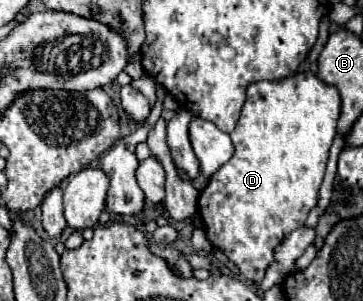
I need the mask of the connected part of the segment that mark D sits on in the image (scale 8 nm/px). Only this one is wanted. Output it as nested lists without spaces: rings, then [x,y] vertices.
[[[296,73],[292,77],[284,77],[280,81],[254,81],[248,85],[246,89],[246,103],[242,107],[242,115],[238,119],[238,125],[236,129],[230,133],[230,139],[234,143],[234,159],[226,161],[206,183],[206,187],[200,191],[200,199],[198,199],[198,213],[204,221],[204,227],[206,227],[206,235],[208,239],[212,241],[212,245],[216,249],[220,249],[230,261],[234,261],[240,269],[240,273],[250,279],[250,281],[256,281],[260,283],[264,273],[266,273],[266,267],[274,261],[274,247],[294,229],[302,227],[304,221],[306,221],[306,215],[312,207],[316,207],[318,203],[318,191],[320,191],[320,185],[322,185],[322,179],[324,179],[324,171],[326,171],[326,161],[328,161],[328,151],[330,151],[330,145],[336,137],[336,125],[338,125],[338,117],[340,117],[340,93],[334,85],[328,85],[324,81],[320,81],[316,75],[312,73]]]

